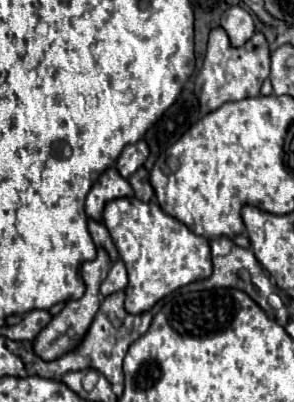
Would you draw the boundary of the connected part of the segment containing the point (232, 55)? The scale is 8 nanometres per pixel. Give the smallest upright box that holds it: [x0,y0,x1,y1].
[195,27,269,115]

